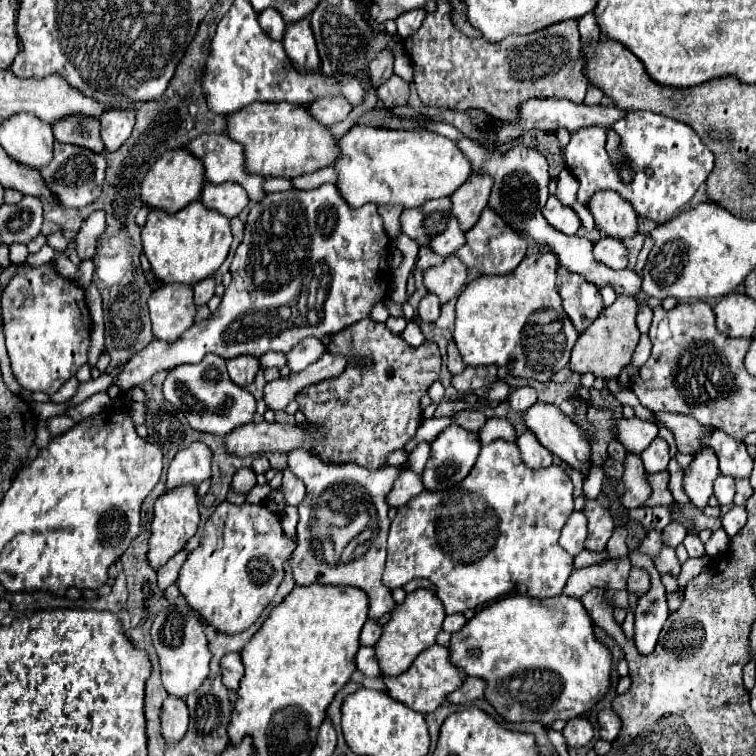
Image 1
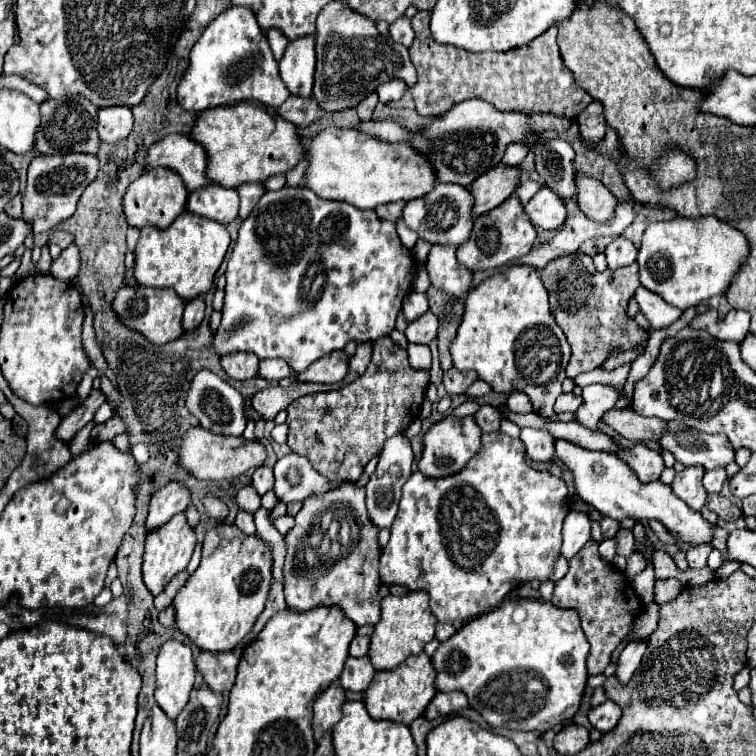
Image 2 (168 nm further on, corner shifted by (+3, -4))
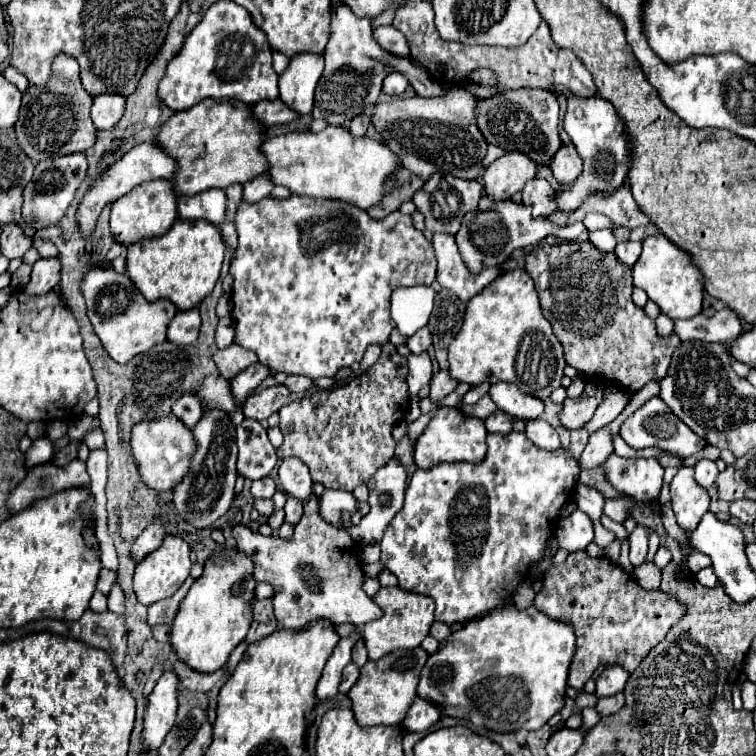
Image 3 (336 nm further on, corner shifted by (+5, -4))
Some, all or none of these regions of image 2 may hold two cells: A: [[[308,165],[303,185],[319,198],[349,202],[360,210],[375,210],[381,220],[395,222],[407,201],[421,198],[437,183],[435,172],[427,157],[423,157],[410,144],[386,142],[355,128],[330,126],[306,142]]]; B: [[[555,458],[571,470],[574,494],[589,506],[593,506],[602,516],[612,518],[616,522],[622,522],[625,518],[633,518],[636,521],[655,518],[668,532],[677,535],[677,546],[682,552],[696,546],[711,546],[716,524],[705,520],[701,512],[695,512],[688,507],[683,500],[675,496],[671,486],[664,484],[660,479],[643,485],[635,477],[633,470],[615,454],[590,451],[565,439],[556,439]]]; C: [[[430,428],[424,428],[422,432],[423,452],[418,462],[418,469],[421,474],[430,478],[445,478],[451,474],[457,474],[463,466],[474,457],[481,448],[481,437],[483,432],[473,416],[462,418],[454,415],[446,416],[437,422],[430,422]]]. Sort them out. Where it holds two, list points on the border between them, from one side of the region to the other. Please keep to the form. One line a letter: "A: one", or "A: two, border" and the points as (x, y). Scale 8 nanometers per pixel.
A: two, border (406, 201), (404, 199), (396, 200), (378, 205), (375, 209)
B: one
C: one

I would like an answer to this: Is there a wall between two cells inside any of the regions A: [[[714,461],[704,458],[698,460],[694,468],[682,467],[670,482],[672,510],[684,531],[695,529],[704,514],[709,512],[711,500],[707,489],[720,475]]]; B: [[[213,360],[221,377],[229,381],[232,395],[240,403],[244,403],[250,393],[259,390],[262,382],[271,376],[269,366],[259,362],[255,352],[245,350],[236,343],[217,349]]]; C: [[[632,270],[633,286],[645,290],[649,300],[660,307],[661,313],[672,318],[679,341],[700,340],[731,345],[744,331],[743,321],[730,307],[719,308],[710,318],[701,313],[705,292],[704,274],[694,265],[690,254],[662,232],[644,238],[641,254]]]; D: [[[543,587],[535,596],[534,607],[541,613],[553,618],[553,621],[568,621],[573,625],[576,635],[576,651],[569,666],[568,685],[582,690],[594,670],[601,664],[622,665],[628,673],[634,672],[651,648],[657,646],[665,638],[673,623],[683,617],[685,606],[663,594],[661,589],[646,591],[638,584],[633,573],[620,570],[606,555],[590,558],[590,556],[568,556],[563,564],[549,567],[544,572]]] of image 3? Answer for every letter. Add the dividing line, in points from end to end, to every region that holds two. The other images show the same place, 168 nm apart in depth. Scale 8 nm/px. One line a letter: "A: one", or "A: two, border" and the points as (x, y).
A: two, border (693, 468), (694, 479), (706, 489)
B: two, border (258, 362), (255, 361), (248, 365), (229, 381)
C: two, border (700, 313), (691, 317), (672, 320)
D: one

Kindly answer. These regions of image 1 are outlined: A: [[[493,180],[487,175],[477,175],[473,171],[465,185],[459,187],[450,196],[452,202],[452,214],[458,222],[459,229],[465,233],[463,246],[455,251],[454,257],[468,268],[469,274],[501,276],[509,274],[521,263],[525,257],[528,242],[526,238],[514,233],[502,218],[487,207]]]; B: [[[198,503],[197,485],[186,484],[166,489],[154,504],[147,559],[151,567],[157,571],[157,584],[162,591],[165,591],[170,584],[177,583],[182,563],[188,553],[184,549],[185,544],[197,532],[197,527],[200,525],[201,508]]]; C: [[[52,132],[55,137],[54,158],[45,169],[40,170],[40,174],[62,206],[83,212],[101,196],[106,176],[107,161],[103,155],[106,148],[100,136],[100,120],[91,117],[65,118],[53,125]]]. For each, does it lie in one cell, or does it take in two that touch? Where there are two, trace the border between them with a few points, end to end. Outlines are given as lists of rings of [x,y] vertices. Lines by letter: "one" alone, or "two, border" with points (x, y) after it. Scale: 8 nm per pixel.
A: two, border (486, 206), (477, 220), (466, 233)
B: two, border (184, 549), (175, 552), (156, 570)
C: two, border (55, 141), (73, 143), (102, 154)

